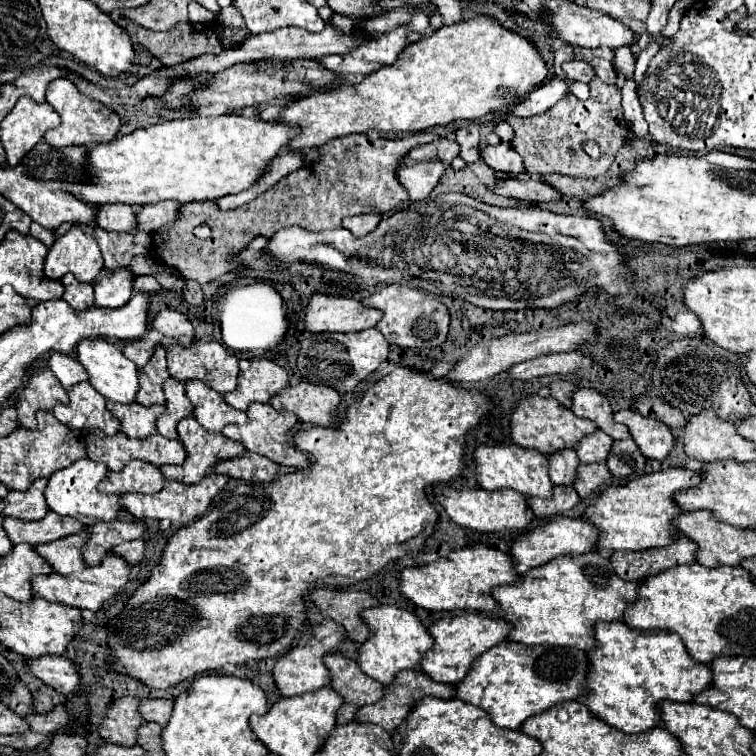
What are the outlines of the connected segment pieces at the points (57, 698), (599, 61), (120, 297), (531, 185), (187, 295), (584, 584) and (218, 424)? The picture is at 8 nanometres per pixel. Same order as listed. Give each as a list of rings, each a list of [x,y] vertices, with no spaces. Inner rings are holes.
[[[40,687],[40,691],[34,693],[36,697],[36,711],[38,713],[46,713],[48,709],[54,709],[54,705],[58,703],[66,703],[66,697],[62,693],[56,693],[52,687]]]
[[[596,57],[590,62],[590,65],[594,67],[594,72],[604,83],[616,86],[617,73],[611,61]]]
[[[120,267],[108,275],[98,277],[94,283],[94,295],[98,307],[122,307],[132,297],[136,275],[128,267]]]
[[[528,177],[528,179],[500,179],[494,187],[498,195],[504,197],[516,197],[516,199],[524,199],[524,201],[536,201],[536,203],[548,203],[548,201],[558,201],[562,199],[562,193],[558,189],[554,189],[552,185],[544,183],[542,179],[536,177]]]
[[[188,281],[184,285],[184,299],[190,303],[190,305],[202,305],[204,303],[204,293],[202,293],[202,287],[194,281]]]
[[[584,553],[584,555],[566,555],[558,557],[534,571],[522,575],[520,581],[494,589],[494,599],[502,605],[504,619],[514,625],[510,633],[510,641],[518,641],[524,645],[562,645],[562,647],[578,647],[578,649],[594,649],[594,627],[598,621],[624,621],[624,611],[630,603],[638,599],[640,581],[624,581],[610,567],[610,557],[606,553]]]
[[[194,379],[186,381],[186,395],[194,403],[194,417],[206,431],[220,433],[228,423],[234,423],[236,411],[206,383]]]

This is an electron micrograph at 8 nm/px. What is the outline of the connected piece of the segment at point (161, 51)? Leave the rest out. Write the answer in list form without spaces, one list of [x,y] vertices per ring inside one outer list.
[[[124,17],[118,19],[118,25],[122,25],[128,31],[134,45],[144,45],[154,57],[162,59],[164,65],[176,65],[176,63],[186,61],[190,57],[200,57],[204,53],[220,53],[224,49],[218,39],[218,27],[214,23],[178,23],[174,29],[164,31],[164,33],[148,31],[148,29],[144,29]]]

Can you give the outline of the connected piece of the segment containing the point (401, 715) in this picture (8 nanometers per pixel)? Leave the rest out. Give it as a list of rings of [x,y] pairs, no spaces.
[[[420,669],[400,671],[398,677],[396,677],[396,681],[394,681],[390,687],[386,687],[384,699],[380,699],[378,703],[372,703],[372,705],[362,707],[362,709],[358,711],[358,715],[356,715],[356,721],[362,721],[362,723],[370,721],[370,723],[380,725],[380,727],[386,729],[388,733],[394,733],[394,731],[398,729],[398,725],[408,717],[408,711],[412,711],[414,703],[420,701],[420,699],[426,697],[426,695],[430,695],[430,697],[442,697],[442,699],[454,699],[454,697],[456,697],[456,687],[454,687],[454,685],[448,685],[448,683],[438,683],[438,681],[430,679],[430,677],[428,677],[424,671],[420,671]]]

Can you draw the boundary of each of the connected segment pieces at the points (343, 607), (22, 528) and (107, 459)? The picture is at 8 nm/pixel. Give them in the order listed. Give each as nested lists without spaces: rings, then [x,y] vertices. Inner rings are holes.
[[[314,589],[310,593],[316,607],[322,615],[342,623],[352,641],[364,643],[370,635],[366,623],[362,623],[360,613],[368,607],[380,605],[376,597],[366,591],[348,591],[348,589]]]
[[[52,511],[40,521],[20,521],[14,517],[4,519],[4,529],[14,545],[18,543],[28,543],[28,545],[40,545],[40,543],[50,543],[56,539],[62,539],[66,535],[80,533],[84,529],[78,519],[62,517]]]
[[[90,431],[86,435],[86,451],[88,451],[88,457],[92,461],[100,461],[104,465],[110,467],[110,471],[120,471],[126,463],[134,461],[134,459],[140,459],[140,461],[146,461],[146,463],[152,463],[156,467],[162,467],[162,465],[178,465],[178,463],[184,463],[186,461],[186,449],[182,447],[180,441],[174,441],[174,439],[166,439],[158,433],[150,435],[148,439],[130,439],[122,433],[114,435],[114,437],[108,437],[106,433],[102,431]]]

